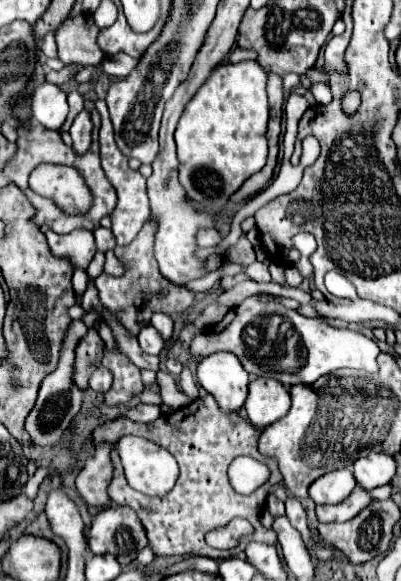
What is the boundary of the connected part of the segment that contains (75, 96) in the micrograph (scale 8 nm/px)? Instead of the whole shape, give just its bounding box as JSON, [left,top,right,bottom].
[61,92,83,132]

